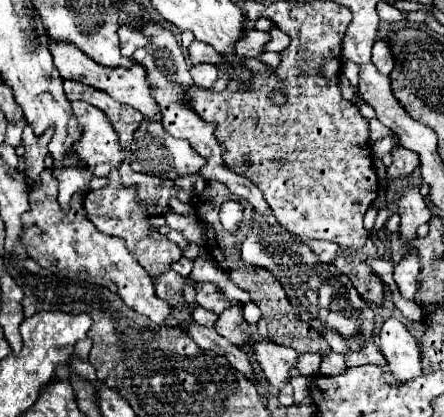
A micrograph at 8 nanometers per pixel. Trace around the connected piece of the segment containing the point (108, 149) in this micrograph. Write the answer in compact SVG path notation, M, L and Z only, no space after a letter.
M74 102L72 110L84 126L84 138L76 142L76 154L88 164L94 176L106 178L110 170L116 170L124 160L118 134L112 130L112 124L104 118L102 110L96 110L86 102Z

